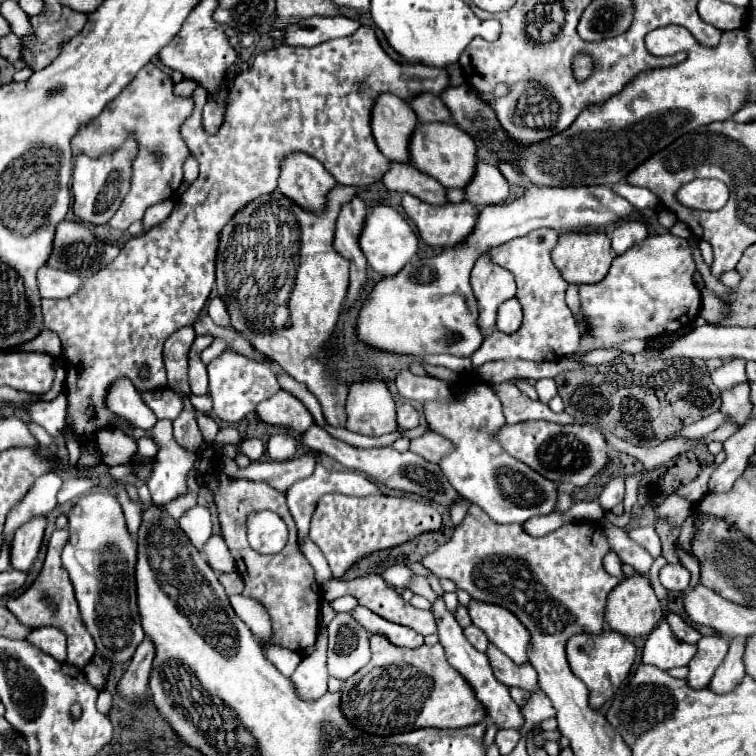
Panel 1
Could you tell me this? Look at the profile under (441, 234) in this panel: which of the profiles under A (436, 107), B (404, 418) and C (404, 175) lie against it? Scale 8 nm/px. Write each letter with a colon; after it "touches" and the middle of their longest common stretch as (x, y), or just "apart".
A: apart
B: apart
C: touches (422, 199)

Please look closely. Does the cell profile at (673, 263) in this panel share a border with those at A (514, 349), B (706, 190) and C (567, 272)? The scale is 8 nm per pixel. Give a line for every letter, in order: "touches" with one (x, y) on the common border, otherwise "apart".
A: touches (579, 340)
B: apart
C: touches (602, 279)

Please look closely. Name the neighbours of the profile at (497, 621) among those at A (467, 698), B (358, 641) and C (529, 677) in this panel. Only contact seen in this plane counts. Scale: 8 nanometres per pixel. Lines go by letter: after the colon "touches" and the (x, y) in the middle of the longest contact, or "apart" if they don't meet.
A: apart
B: apart
C: touches (508, 656)

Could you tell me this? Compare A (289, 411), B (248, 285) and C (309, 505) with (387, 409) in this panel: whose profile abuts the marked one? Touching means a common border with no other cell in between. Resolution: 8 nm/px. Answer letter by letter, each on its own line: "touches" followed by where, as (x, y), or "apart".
A: apart
B: touches (345, 409)
C: apart

